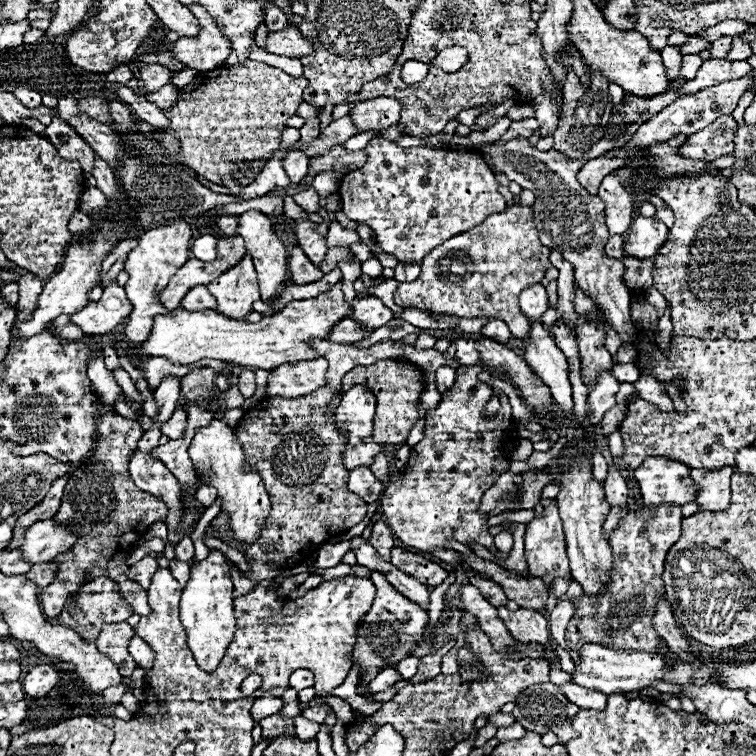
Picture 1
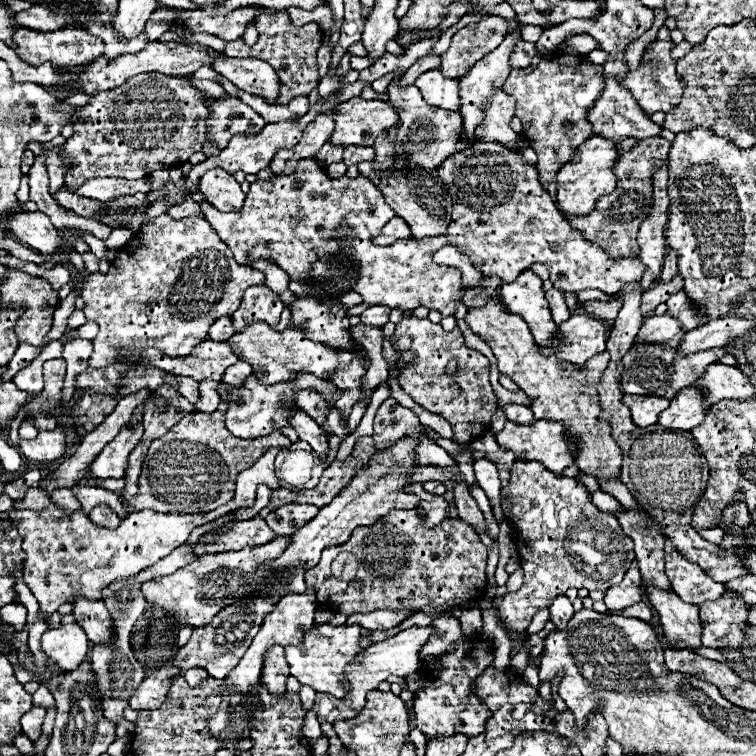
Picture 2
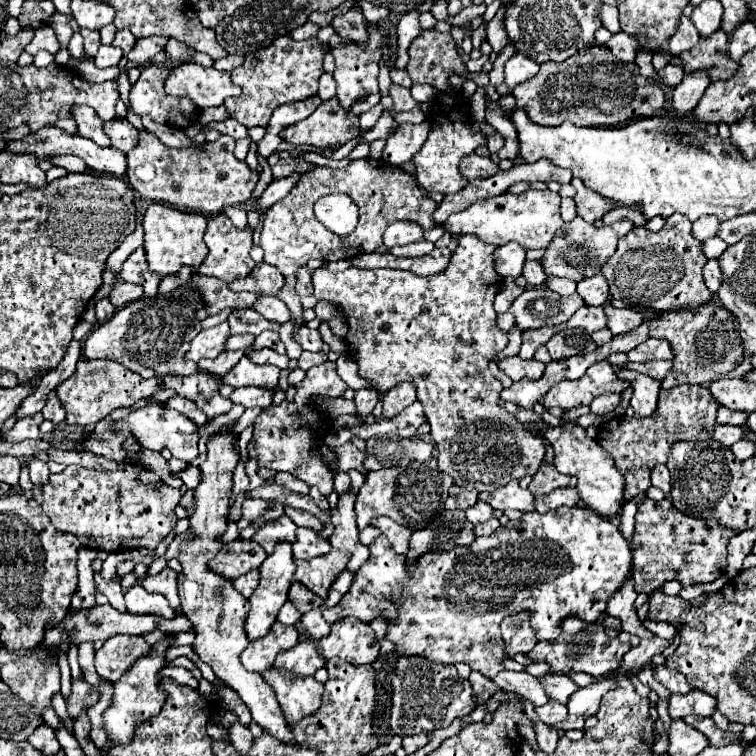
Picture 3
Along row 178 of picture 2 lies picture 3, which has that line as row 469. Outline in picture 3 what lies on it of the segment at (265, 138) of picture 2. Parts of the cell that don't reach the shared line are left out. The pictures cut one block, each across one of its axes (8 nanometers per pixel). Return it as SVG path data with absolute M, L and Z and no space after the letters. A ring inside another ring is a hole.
M190 464L186 470L178 472L176 476L184 482L184 486L186 486L188 490L194 490L194 488L198 486L198 482L200 482L200 470L198 470L196 466L192 466L192 464Z

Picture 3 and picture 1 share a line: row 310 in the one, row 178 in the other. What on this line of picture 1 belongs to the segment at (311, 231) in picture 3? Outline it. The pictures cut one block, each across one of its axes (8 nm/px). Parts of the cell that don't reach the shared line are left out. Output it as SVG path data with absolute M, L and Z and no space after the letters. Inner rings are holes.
M292 150L288 152L288 156L282 160L286 174L290 176L292 184L298 184L308 170L308 156L302 150Z

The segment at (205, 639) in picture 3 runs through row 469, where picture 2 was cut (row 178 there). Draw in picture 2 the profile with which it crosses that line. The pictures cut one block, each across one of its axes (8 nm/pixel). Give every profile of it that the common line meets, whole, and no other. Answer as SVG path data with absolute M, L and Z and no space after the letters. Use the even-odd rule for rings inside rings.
M212 168L200 178L200 192L220 212L238 212L246 198L234 176L222 168Z

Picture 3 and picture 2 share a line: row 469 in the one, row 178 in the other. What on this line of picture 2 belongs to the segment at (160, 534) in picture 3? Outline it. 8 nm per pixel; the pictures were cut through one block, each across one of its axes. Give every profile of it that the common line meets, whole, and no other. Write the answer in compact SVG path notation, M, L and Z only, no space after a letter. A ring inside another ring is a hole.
M144 72L128 78L122 86L98 92L84 106L84 124L74 124L74 134L64 148L64 162L70 164L66 184L78 188L88 178L146 178L154 170L182 166L208 140L206 94L186 76Z

